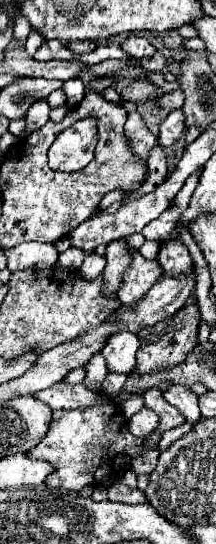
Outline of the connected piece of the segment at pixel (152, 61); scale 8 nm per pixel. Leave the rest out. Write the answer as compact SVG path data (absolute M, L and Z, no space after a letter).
M155 51L153 57L149 57L149 59L141 59L139 65L141 65L143 69L147 69L147 71L161 71L161 69L165 67L165 57L163 57L161 51Z

